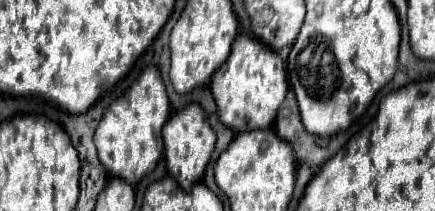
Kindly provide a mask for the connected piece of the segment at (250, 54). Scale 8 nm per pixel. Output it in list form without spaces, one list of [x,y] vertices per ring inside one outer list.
[[[240,34],[232,44],[232,52],[228,60],[214,72],[210,88],[218,104],[218,116],[224,126],[232,128],[234,132],[270,128],[274,124],[278,106],[286,98],[286,90],[288,90],[284,62],[280,54],[274,52],[262,40],[250,34]]]

